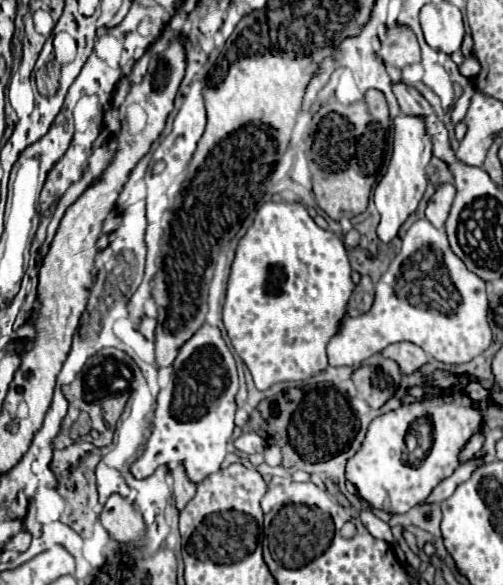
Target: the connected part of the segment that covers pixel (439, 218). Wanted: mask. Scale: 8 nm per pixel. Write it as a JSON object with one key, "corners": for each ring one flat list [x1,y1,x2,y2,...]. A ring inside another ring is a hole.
{"corners":[[445,183,441,185,433,199,429,201,427,205,427,219,437,227,437,229,443,229,445,227,445,221,449,217,449,209,451,209,451,203,453,203,453,197,455,197,455,187,451,183]]}

